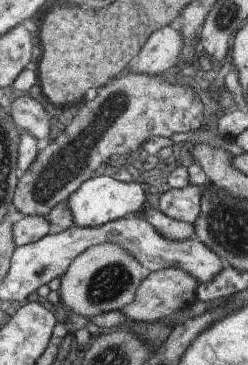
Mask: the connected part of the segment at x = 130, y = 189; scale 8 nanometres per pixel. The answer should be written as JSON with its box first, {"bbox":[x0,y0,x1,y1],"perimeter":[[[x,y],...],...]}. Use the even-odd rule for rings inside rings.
{"bbox":[68,175,148,227],"perimeter":[[[100,175],[87,179],[68,197],[68,207],[76,226],[100,227],[109,221],[122,219],[139,213],[148,207],[146,204],[146,189],[142,184],[118,181],[108,175]]]}

